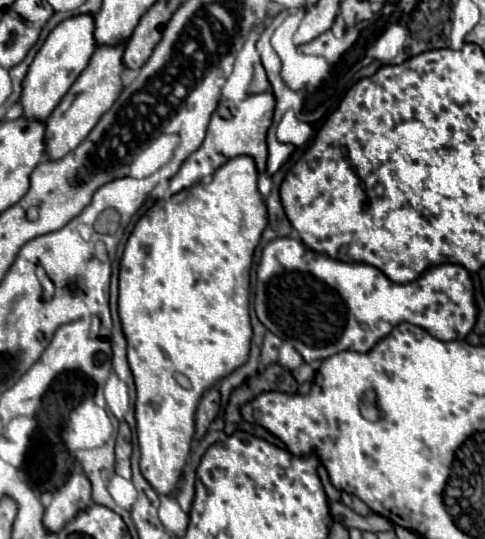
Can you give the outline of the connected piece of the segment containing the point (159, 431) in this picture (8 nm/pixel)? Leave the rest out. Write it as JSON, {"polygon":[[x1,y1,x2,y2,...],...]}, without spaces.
{"polygon":[[234,157,234,161,228,161,212,175,210,183,198,183,190,189,184,189,176,195,172,195,168,201,158,201,154,207,150,207,132,229,128,243,124,247,124,255,120,261,120,297,118,297,118,311,122,321,122,331,128,341,128,365,134,375,136,385,136,425,138,425,138,443,140,443,140,469,146,481,160,493,170,495,178,479,182,475,182,469,186,465,186,457,190,453,190,443,194,437,194,415,200,397,204,391,212,389,220,379,230,375,234,369,244,365,248,361,250,353,250,339,252,339,252,325,250,325,250,267,254,257,254,247,258,245,262,231,266,227,266,205,258,197,258,171,254,169,254,161,250,157]]}

